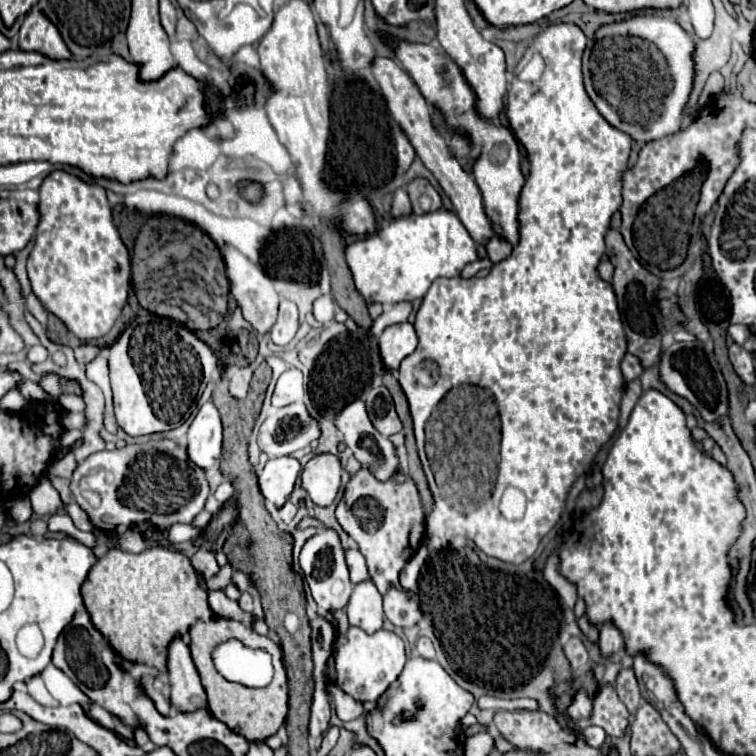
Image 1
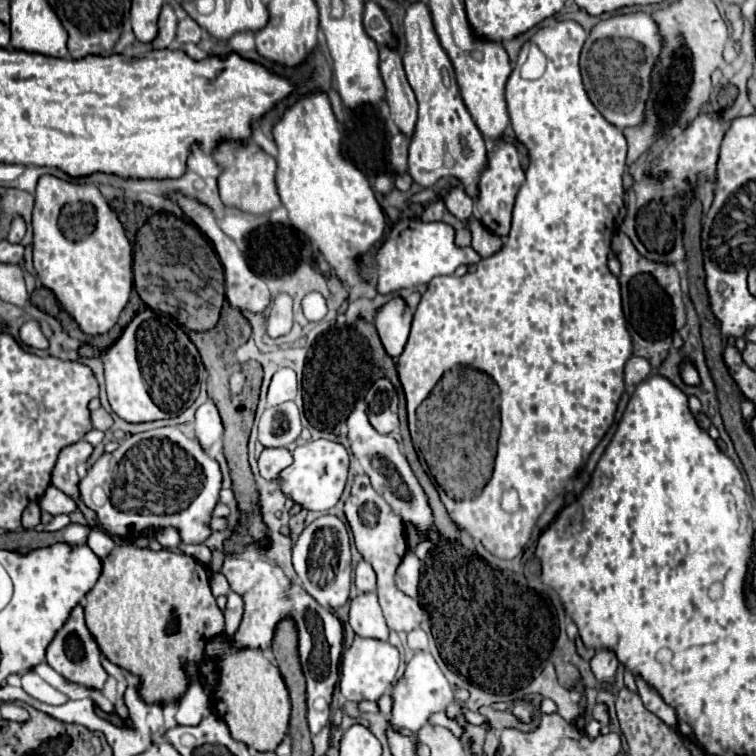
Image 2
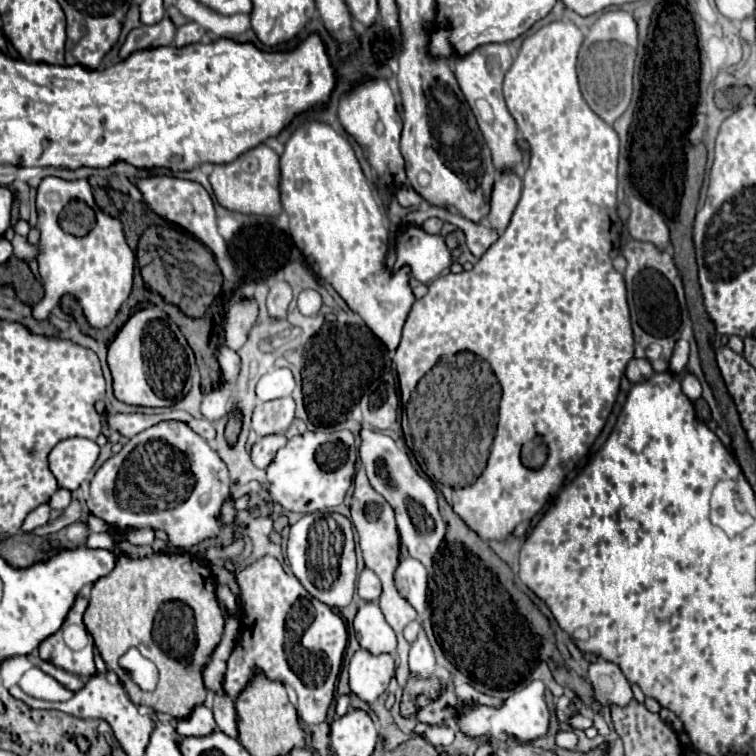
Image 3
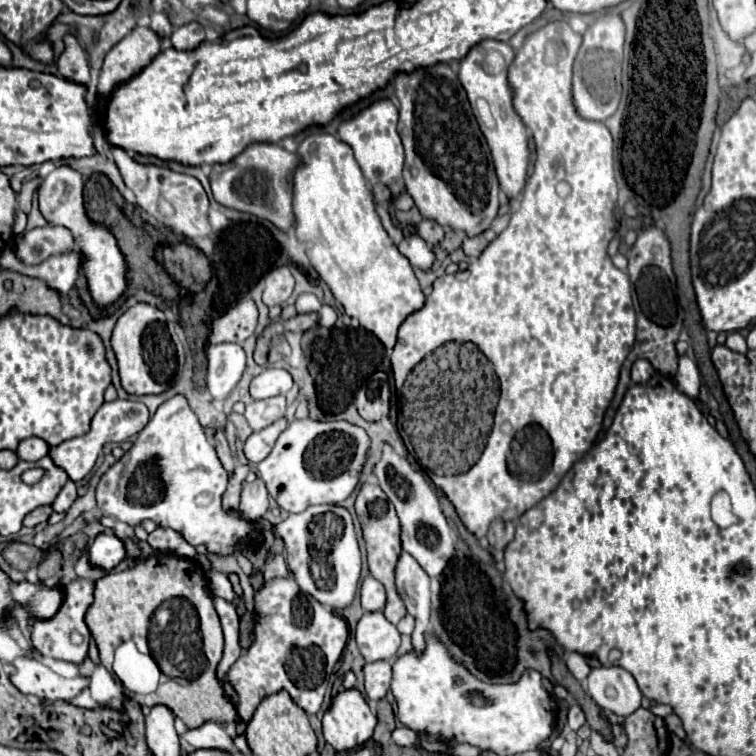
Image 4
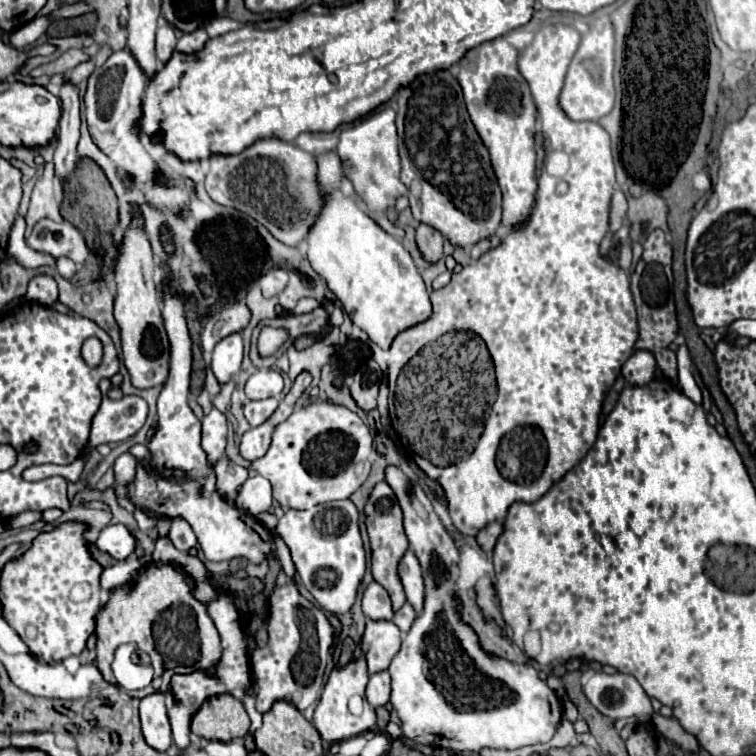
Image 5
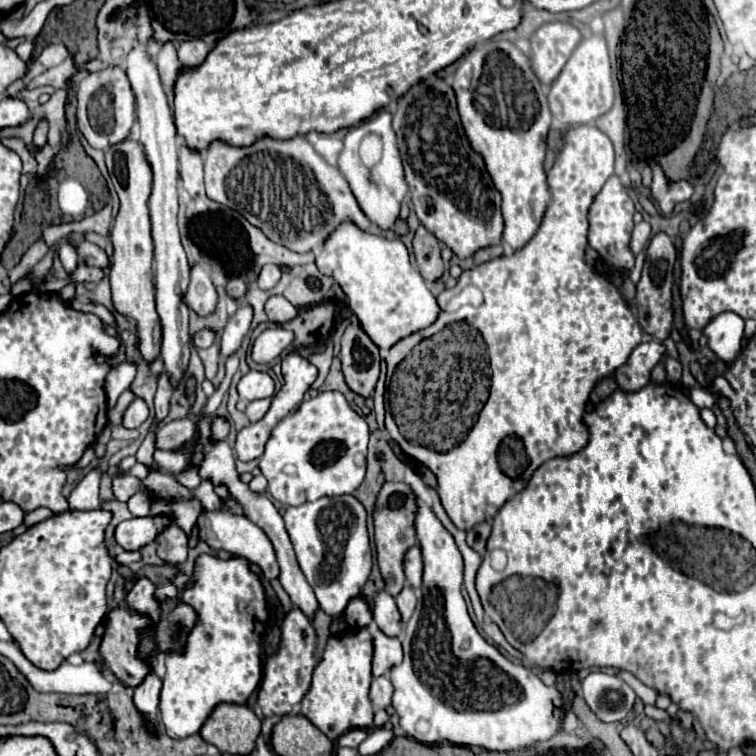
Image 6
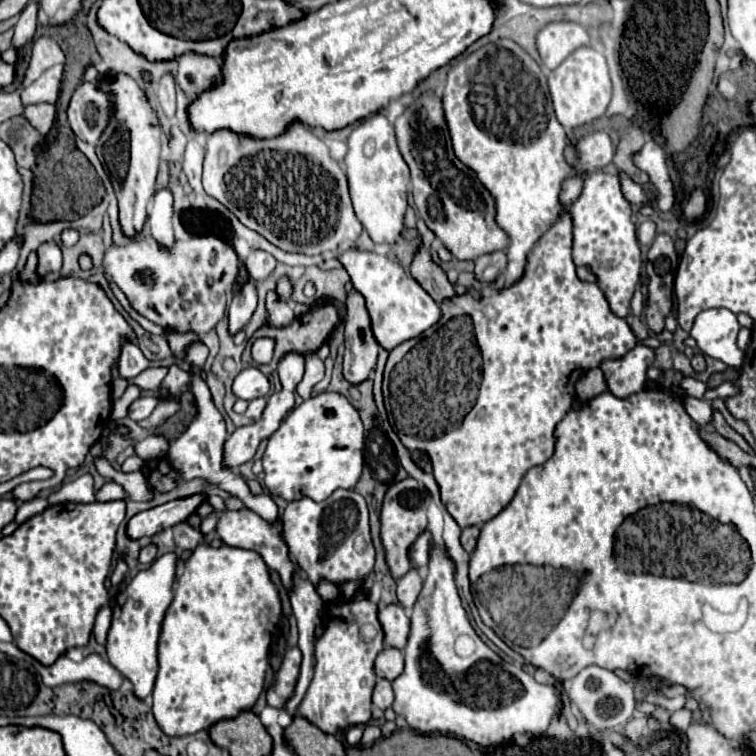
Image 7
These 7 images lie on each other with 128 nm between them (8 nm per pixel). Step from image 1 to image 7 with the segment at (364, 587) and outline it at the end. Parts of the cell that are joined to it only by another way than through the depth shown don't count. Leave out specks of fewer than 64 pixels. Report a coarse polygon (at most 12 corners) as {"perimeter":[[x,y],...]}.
{"perimeter":[[382,648],[376,676],[394,680],[404,670],[402,652]]}

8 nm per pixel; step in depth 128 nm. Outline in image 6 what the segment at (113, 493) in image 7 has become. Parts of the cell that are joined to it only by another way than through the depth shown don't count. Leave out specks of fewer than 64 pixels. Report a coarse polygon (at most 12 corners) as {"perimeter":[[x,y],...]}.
{"perimeter":[[137,492],[127,502],[134,517],[150,515],[150,498]]}

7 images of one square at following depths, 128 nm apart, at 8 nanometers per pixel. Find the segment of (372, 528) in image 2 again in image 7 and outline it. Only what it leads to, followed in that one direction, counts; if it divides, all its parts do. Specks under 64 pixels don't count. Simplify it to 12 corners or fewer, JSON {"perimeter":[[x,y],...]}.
{"perimeter":[[392,484],[380,510],[390,576],[410,568],[408,550],[426,530],[428,490]]}

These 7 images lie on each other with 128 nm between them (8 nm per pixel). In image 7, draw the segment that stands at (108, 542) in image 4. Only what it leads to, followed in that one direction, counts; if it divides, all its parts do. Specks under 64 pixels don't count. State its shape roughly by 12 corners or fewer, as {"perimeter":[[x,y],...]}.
{"perimeter":[[204,494],[172,500],[128,520],[130,540],[184,522]]}

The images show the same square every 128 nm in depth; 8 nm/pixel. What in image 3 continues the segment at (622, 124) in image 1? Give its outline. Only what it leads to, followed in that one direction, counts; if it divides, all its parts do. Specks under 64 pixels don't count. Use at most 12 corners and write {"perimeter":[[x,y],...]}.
{"perimeter":[[604,12],[578,54],[588,106],[614,124],[632,100],[638,28]]}

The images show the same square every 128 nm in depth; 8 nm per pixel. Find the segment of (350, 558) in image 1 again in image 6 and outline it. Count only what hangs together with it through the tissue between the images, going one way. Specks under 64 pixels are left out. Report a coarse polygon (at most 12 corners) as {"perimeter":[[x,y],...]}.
{"perimeter":[[386,590],[372,598],[372,618],[384,634],[400,634],[400,612]]}

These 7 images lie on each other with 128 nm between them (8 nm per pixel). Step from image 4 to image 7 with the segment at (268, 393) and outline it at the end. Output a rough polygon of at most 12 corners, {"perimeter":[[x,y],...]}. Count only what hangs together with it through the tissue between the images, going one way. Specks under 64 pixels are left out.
{"perimeter":[[254,366],[242,370],[232,390],[254,400],[270,392],[268,378]]}

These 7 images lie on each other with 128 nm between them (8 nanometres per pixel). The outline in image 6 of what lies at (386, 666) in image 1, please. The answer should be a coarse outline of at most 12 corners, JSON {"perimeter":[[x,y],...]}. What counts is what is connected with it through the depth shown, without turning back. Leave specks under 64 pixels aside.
{"perimeter":[[378,676],[370,684],[370,700],[386,708],[392,698],[392,682]]}

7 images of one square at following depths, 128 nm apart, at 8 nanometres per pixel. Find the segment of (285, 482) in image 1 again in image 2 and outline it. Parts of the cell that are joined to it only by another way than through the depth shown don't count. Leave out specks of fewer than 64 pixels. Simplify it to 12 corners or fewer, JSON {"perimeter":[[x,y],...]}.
{"perimeter":[[268,448],[258,458],[260,476],[278,480],[292,464],[286,448]]}

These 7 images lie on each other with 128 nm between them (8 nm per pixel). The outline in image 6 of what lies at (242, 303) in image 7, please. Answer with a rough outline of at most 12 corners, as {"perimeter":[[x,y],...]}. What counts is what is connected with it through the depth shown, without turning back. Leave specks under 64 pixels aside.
{"perimeter":[[240,308],[220,336],[220,356],[238,352],[252,322],[252,308]]}

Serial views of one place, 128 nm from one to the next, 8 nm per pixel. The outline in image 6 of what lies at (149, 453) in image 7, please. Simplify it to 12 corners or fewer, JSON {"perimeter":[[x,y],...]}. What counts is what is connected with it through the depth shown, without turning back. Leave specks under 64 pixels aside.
{"perimeter":[[190,418],[158,428],[156,448],[180,448],[196,434]]}

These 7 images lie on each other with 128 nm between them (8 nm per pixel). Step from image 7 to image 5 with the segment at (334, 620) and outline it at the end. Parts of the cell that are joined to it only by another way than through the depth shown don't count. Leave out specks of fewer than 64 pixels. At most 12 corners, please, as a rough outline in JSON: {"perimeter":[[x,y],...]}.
{"perimeter":[[362,658],[332,670],[314,712],[324,747],[374,730]]}

